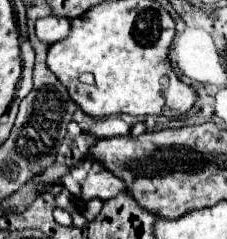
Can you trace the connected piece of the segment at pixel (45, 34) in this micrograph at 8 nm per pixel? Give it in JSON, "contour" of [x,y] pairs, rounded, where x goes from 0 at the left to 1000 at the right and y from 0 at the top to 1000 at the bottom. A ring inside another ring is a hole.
{"contour":[[[198,67],[198,75],[172,75],[154,92],[154,134],[163,134],[163,159],[181,176],[198,176],[207,192],[286,159],[313,126],[313,100],[304,84],[269,75],[269,67]]]}

